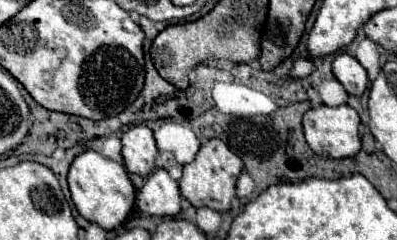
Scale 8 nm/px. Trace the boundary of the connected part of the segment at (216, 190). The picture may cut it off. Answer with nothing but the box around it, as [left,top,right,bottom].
[179,139,243,211]

